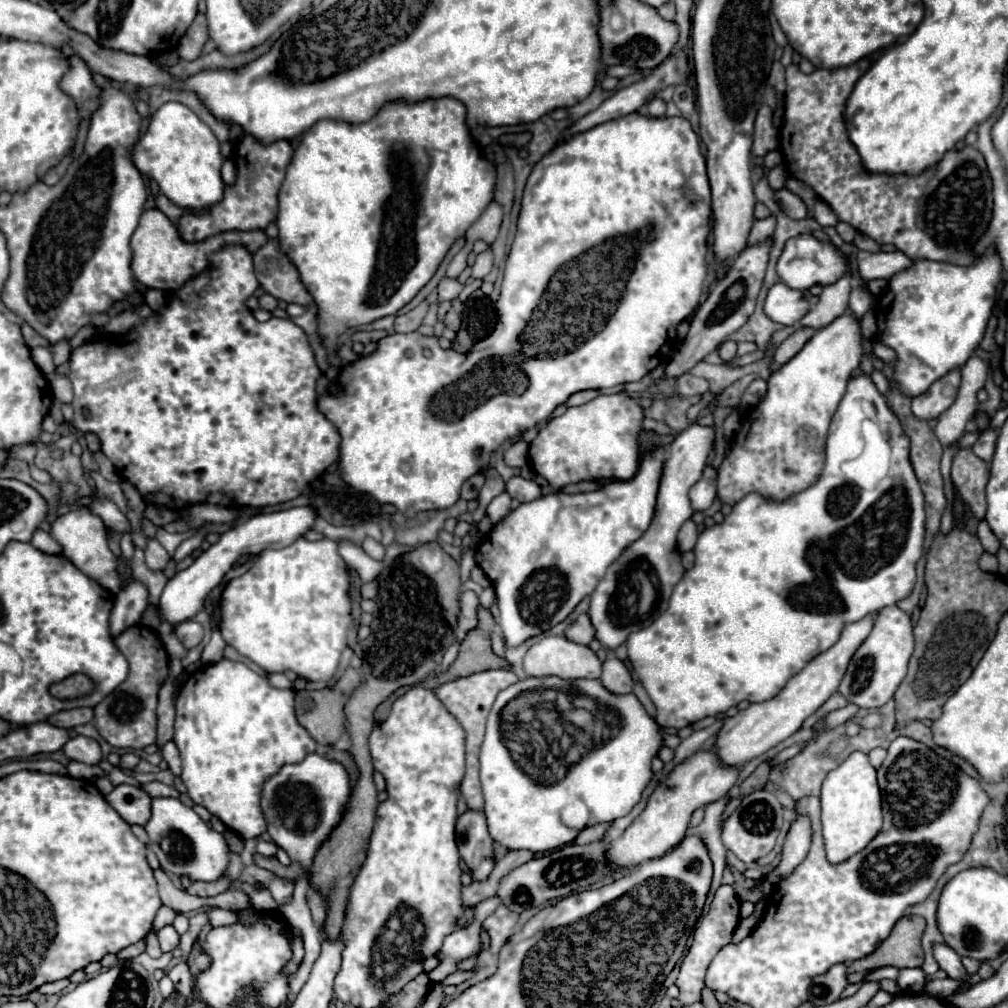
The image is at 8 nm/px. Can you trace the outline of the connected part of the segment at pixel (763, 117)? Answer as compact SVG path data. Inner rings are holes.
M762 105L756 115L754 123L754 145L752 155L764 157L768 151L778 149L778 131L772 125L772 109L768 105Z

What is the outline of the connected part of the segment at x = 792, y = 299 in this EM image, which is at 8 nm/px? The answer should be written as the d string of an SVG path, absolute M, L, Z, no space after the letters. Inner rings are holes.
M776 283L766 295L764 313L776 323L794 325L808 313L808 301L802 291L790 289L784 283Z

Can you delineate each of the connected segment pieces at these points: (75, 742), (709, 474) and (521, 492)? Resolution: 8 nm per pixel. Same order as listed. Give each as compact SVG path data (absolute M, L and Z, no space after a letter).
M72 737L66 745L64 745L64 753L68 759L72 761L80 761L86 765L98 765L98 761L102 759L102 751L96 739L90 737Z
M712 467L704 469L702 479L690 489L690 503L694 511L706 511L714 497L716 497L716 485L712 485L716 481L716 471Z
M510 477L506 481L506 493L516 501L526 503L526 501L534 501L540 497L540 487L538 483L528 481L524 477Z

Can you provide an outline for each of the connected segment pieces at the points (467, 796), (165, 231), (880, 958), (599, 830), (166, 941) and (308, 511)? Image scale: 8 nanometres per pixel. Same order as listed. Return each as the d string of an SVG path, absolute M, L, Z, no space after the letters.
M494 669L494 671L482 671L482 673L474 673L470 677L456 679L452 683L438 687L438 691L436 691L436 697L444 703L444 707L458 719L458 723L466 731L466 775L460 783L460 795L464 797L468 809L482 811L482 807L484 807L482 787L480 787L480 779L478 779L478 749L482 745L482 737L484 737L484 729L486 729L486 717L490 713L490 707L492 707L498 691L506 689L514 681L518 681L518 677L512 671Z
M152 209L152 211L144 211L140 217L140 223L136 227L136 231L132 233L130 239L130 249L132 249L132 273L134 277L152 289L160 289L160 291L176 291L180 289L188 279L196 277L200 271L206 269L208 265L208 255L214 253L218 247L224 245L246 245L252 253L262 247L268 241L264 231L230 231L230 233L220 233L220 235L212 235L206 237L204 241L194 241L188 243L180 237L178 227L160 211L160 209Z
M906 915L898 919L892 933L882 941L882 945L864 959L848 965L848 981L860 983L870 971L892 965L892 967L920 967L924 953L920 947L920 937L926 921L918 915Z
M600 823L600 825L594 825L594 827L586 827L586 829L582 829L580 831L580 835L572 841L572 843L576 843L576 845L586 845L586 843L594 843L594 841L598 841L600 837L602 837L602 833L608 829L608 825L606 823Z
M166 925L158 931L158 939L160 939L160 949L162 951L172 951L174 947L178 947L180 935L176 933L176 929L172 925Z
M292 507L284 511L272 511L272 513L260 513L250 519L244 519L242 523L234 525L230 531L222 533L218 543L210 545L188 569L178 571L168 583L160 597L160 611L166 617L168 623L178 625L190 617L194 617L204 607L204 597L222 581L222 577L232 569L232 565L244 555L258 555L264 549L282 549L292 545L296 539L300 539L306 531L310 531L316 523L316 511L314 507Z

